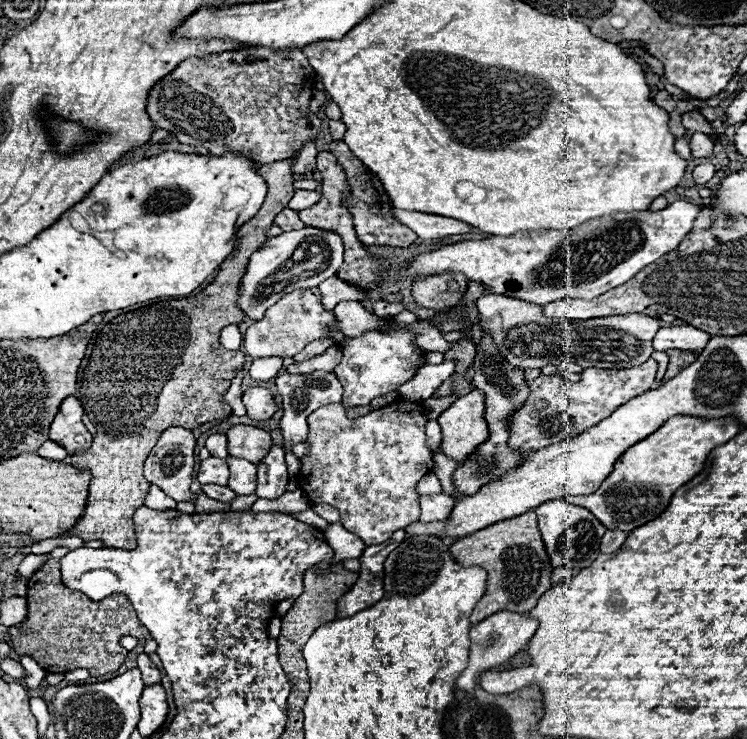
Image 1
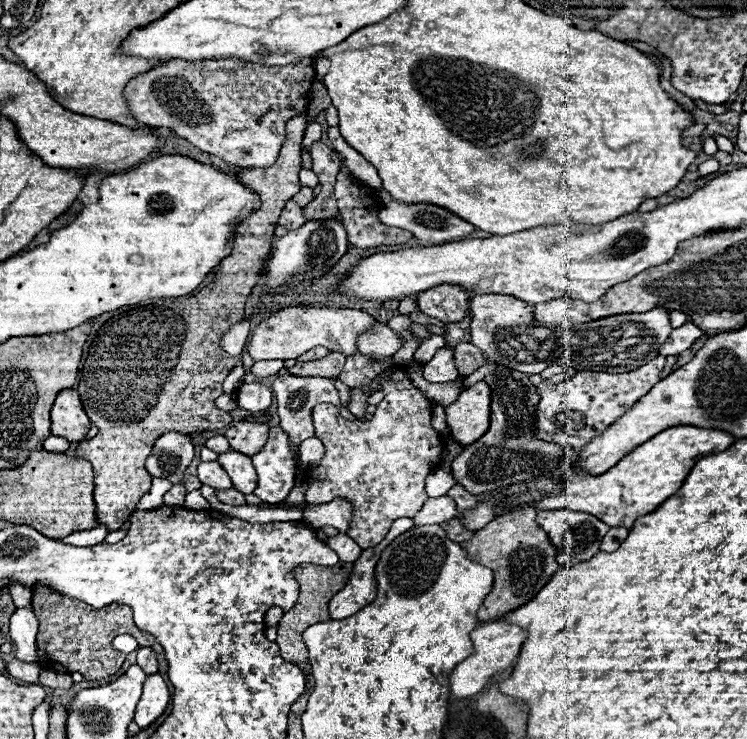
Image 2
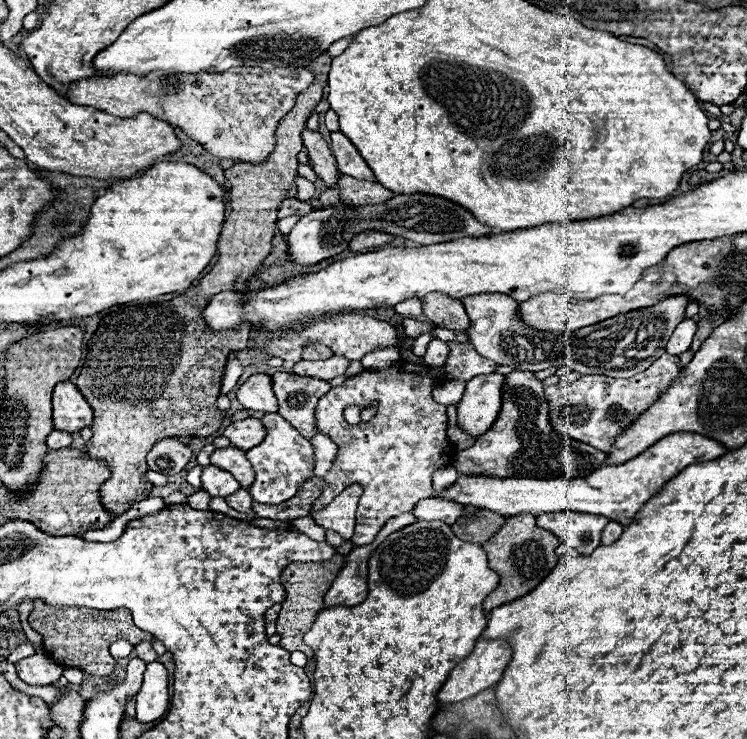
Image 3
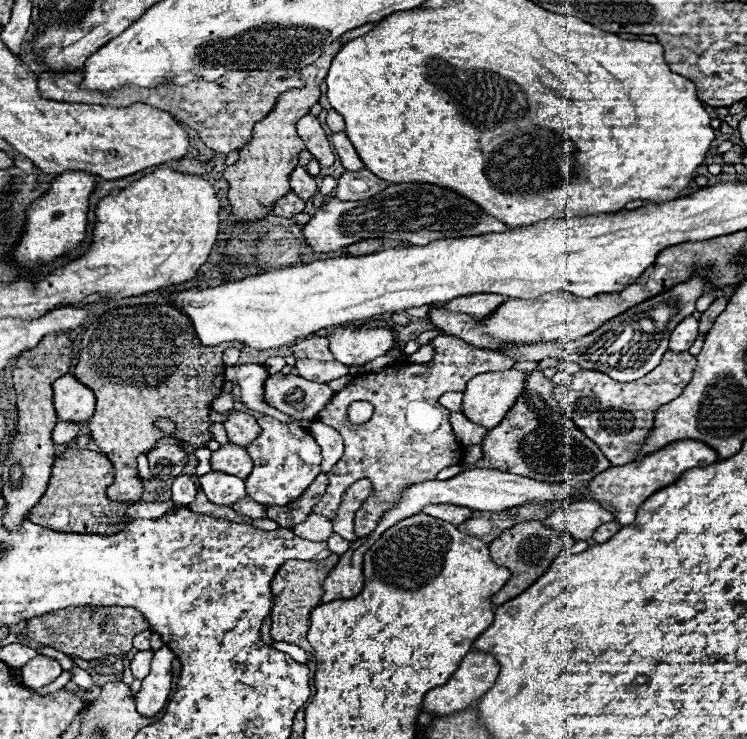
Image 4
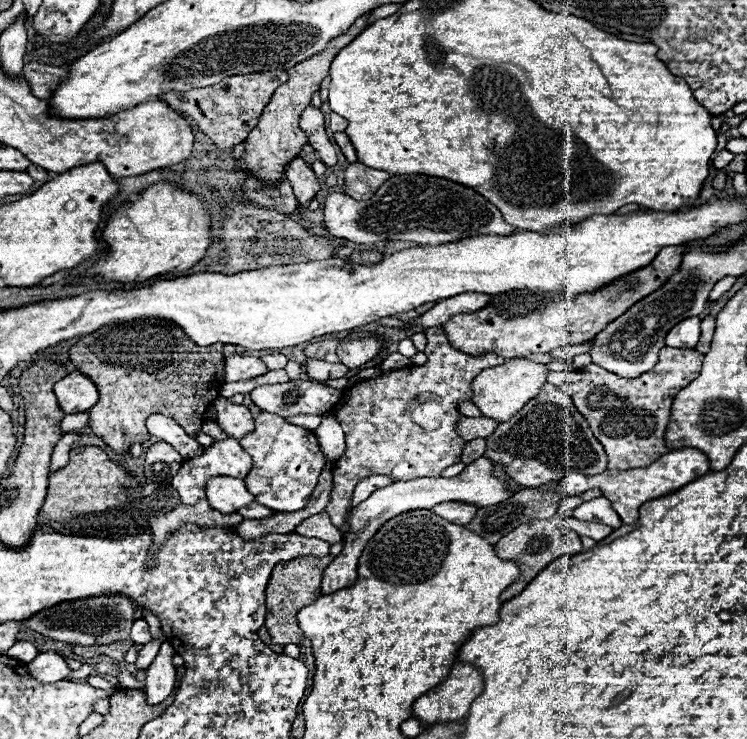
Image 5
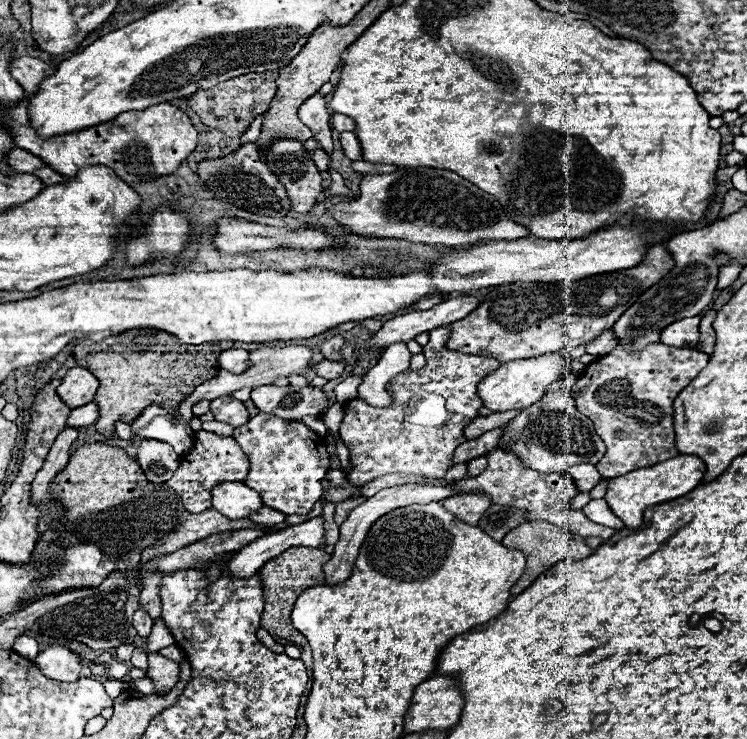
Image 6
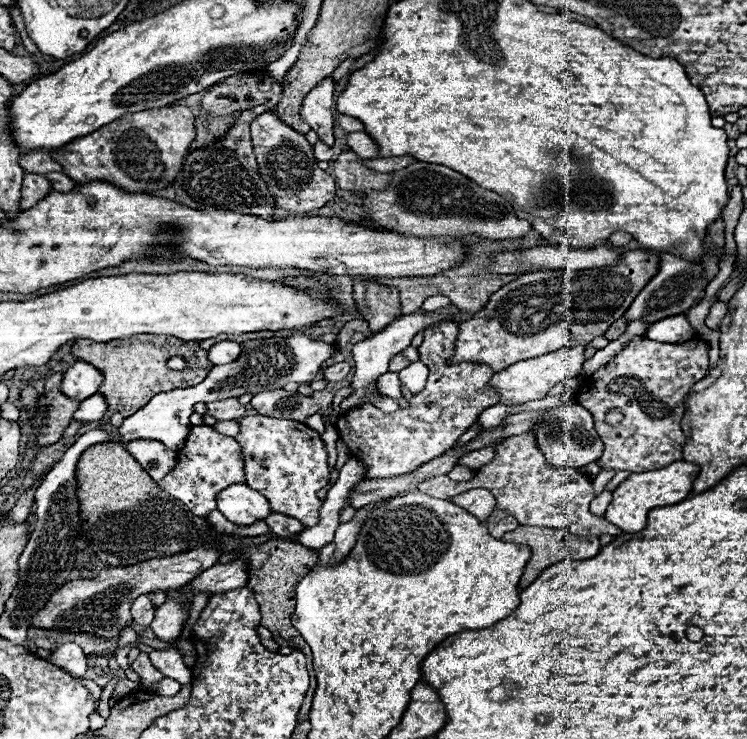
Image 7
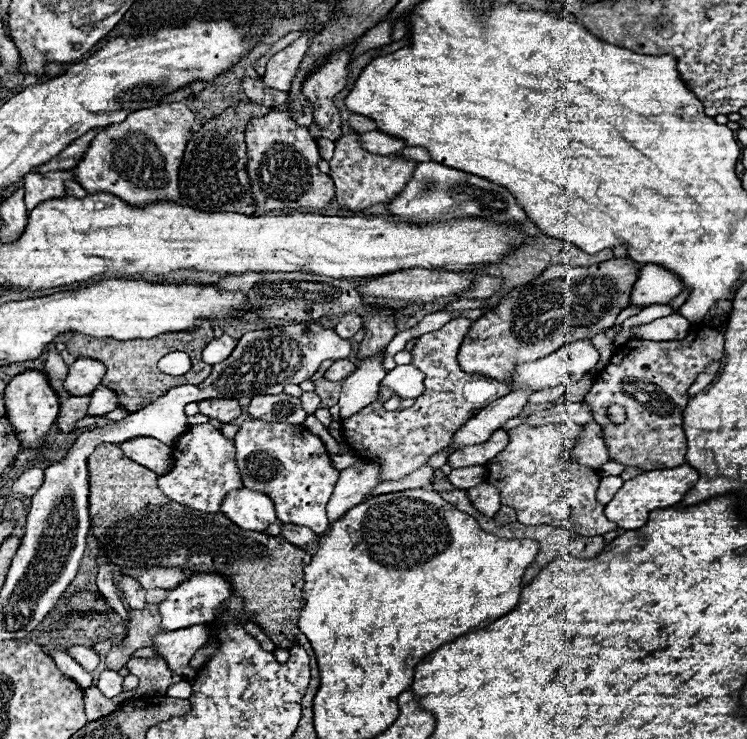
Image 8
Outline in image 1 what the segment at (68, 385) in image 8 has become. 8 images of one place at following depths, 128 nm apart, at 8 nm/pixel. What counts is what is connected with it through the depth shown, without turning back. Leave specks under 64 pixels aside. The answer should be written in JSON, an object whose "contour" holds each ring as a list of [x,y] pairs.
{"contour":[[[68,396],[60,404],[60,410],[50,424],[50,438],[56,440],[58,444],[64,444],[68,454],[82,452],[92,442],[92,434],[82,424],[82,414],[84,410],[78,398]]]}

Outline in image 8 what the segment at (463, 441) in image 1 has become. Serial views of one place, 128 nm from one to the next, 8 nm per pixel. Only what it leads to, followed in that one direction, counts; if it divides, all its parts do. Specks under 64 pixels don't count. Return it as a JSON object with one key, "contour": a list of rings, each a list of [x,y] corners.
{"contour":[[[572,340],[554,354],[548,354],[548,356],[536,360],[536,362],[520,364],[520,368],[516,368],[512,388],[544,390],[544,388],[552,388],[552,386],[560,386],[560,384],[574,384],[580,378],[584,378],[584,374],[588,374],[598,364],[598,358],[600,358],[600,354],[592,346],[590,340]]]}

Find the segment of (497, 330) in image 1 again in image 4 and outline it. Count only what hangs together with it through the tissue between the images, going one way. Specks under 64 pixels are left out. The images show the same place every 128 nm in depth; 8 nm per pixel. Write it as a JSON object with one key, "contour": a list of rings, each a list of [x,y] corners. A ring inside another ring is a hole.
{"contour":[[[694,272],[690,278],[684,282],[678,282],[672,286],[668,292],[662,292],[650,300],[644,300],[630,308],[628,312],[622,312],[620,316],[614,316],[592,332],[592,336],[584,336],[580,340],[570,340],[570,342],[552,342],[552,344],[532,344],[532,346],[512,346],[512,348],[502,348],[502,354],[508,356],[522,356],[524,360],[534,360],[540,362],[544,358],[560,358],[560,360],[574,360],[580,364],[580,368],[592,368],[600,370],[612,380],[620,382],[634,382],[642,376],[646,376],[652,368],[656,368],[662,362],[664,352],[668,350],[668,338],[672,330],[688,316],[696,312],[696,300],[704,294],[704,284],[706,278],[700,272]],[[473,294],[450,300],[448,304],[444,304],[444,308],[452,310],[452,312],[470,314],[474,320],[484,320],[486,316],[490,316],[506,300],[508,298],[504,298],[499,294]]]}

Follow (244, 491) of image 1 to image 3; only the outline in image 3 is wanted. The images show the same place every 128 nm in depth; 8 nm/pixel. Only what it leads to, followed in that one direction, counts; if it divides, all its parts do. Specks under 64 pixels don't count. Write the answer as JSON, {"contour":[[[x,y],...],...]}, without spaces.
{"contour":[[[228,446],[228,448],[218,448],[212,454],[212,464],[230,472],[242,488],[248,488],[248,484],[252,484],[252,464],[248,464],[244,452],[240,448]]]}

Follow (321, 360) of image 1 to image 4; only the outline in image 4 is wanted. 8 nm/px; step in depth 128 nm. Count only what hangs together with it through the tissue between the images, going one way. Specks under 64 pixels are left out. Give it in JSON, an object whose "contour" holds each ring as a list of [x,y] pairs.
{"contour":[[[298,358],[296,372],[298,372],[298,376],[314,380],[314,382],[330,382],[340,376],[346,376],[348,366],[340,364],[338,360],[320,362],[320,360],[310,360],[310,358]]]}

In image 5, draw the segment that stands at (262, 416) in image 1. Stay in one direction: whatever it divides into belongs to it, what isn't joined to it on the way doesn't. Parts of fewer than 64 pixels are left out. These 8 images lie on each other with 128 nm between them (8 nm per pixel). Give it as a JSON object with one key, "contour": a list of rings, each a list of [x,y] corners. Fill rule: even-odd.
{"contour":[[[234,354],[234,356],[224,358],[224,366],[226,366],[226,372],[224,372],[226,382],[248,380],[248,378],[256,378],[256,376],[268,372],[260,358],[256,358],[256,356],[242,356],[242,354]],[[300,414],[300,416],[288,416],[286,418],[288,422],[292,424],[298,424],[302,428],[308,428],[308,430],[316,430],[320,426],[320,416],[312,416],[312,414]]]}

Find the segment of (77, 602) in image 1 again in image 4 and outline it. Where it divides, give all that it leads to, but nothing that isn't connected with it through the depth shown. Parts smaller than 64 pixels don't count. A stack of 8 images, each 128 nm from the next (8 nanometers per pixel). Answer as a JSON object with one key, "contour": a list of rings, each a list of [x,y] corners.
{"contour":[[[72,606],[66,610],[56,610],[56,612],[48,612],[44,616],[36,616],[32,620],[26,622],[28,628],[28,636],[40,644],[52,646],[72,658],[82,658],[82,660],[102,660],[106,656],[124,656],[130,648],[132,648],[132,638],[136,636],[136,632],[142,632],[144,628],[150,628],[150,624],[144,620],[144,616],[136,610],[136,608],[120,608],[120,606],[112,606],[112,608],[80,608],[80,606]]]}

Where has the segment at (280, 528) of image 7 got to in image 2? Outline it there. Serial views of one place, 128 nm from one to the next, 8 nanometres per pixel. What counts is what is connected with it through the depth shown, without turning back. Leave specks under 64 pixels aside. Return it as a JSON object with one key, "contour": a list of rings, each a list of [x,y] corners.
{"contour":[[[230,488],[228,492],[216,492],[218,494],[218,500],[224,502],[224,504],[230,504],[230,506],[244,506],[246,500],[244,500],[244,494],[242,492],[236,492],[234,488]]]}

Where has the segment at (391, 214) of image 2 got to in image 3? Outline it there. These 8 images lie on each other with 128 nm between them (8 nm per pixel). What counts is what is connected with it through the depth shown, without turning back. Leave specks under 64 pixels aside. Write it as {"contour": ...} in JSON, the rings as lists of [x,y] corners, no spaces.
{"contour":[[[394,194],[390,200],[382,204],[364,204],[364,206],[344,206],[336,204],[330,208],[314,210],[300,218],[300,222],[288,234],[288,256],[300,264],[316,264],[330,256],[340,254],[348,248],[350,240],[364,230],[380,230],[392,236],[400,236],[412,240],[416,244],[428,246],[448,240],[458,240],[466,236],[486,236],[492,232],[486,224],[480,224],[472,212],[462,208],[460,204],[432,196],[432,194]]]}

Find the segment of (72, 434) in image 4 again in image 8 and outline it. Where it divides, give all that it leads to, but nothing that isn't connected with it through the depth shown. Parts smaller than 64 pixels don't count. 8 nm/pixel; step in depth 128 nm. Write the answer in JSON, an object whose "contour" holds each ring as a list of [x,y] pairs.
{"contour":[[[100,386],[100,388],[96,388],[96,392],[92,392],[92,400],[90,400],[90,408],[88,408],[90,416],[104,416],[104,414],[112,412],[114,408],[118,408],[116,392],[112,392],[106,386]]]}

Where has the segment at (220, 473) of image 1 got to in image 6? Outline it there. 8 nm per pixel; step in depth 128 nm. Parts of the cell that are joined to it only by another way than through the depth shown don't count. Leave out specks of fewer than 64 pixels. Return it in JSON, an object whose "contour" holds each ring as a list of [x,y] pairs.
{"contour":[[[236,482],[236,484],[220,484],[220,488],[214,488],[212,506],[226,518],[240,520],[258,512],[264,504],[256,490],[248,488],[244,482]]]}

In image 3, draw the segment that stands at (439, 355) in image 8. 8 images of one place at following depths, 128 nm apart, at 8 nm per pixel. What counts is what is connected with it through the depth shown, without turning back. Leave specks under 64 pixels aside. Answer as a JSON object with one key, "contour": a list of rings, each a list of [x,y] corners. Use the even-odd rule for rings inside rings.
{"contour":[[[446,342],[450,348],[450,354],[444,362],[444,366],[440,368],[428,368],[424,364],[394,364],[386,370],[378,370],[378,372],[362,372],[360,376],[354,376],[350,380],[346,380],[342,386],[334,386],[326,396],[320,398],[318,406],[316,406],[316,424],[318,430],[328,434],[336,444],[338,444],[338,456],[332,464],[332,470],[324,476],[324,490],[318,496],[318,500],[312,504],[312,512],[318,512],[322,508],[326,508],[336,494],[340,494],[344,488],[352,486],[352,484],[362,484],[364,486],[364,494],[360,498],[358,504],[358,512],[356,512],[356,532],[350,538],[354,546],[360,544],[370,544],[376,534],[380,532],[380,528],[394,516],[400,516],[404,512],[412,512],[412,508],[416,506],[416,502],[420,502],[422,498],[430,498],[434,496],[434,488],[432,488],[432,474],[444,466],[448,466],[454,458],[454,448],[446,436],[446,408],[438,402],[434,402],[432,398],[432,390],[444,382],[450,380],[460,380],[460,382],[468,382],[474,376],[480,374],[492,374],[500,364],[496,364],[494,360],[482,358],[472,342]],[[372,400],[378,402],[376,406],[376,416],[370,422],[360,422],[360,424],[346,424],[344,420],[344,408],[358,404],[358,406],[368,406]]]}

